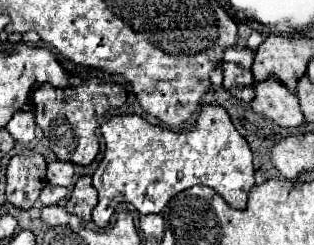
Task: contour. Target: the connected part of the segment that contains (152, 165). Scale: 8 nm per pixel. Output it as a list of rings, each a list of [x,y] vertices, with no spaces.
[[[203,104],[195,126],[187,132],[161,128],[137,114],[125,114],[109,118],[101,126],[101,134],[105,138],[105,154],[93,174],[93,186],[99,192],[93,222],[101,228],[109,224],[119,202],[133,204],[141,214],[159,214],[177,192],[195,184],[213,188],[237,210],[247,204],[247,192],[255,184],[253,156],[247,140],[235,130],[221,106]]]

